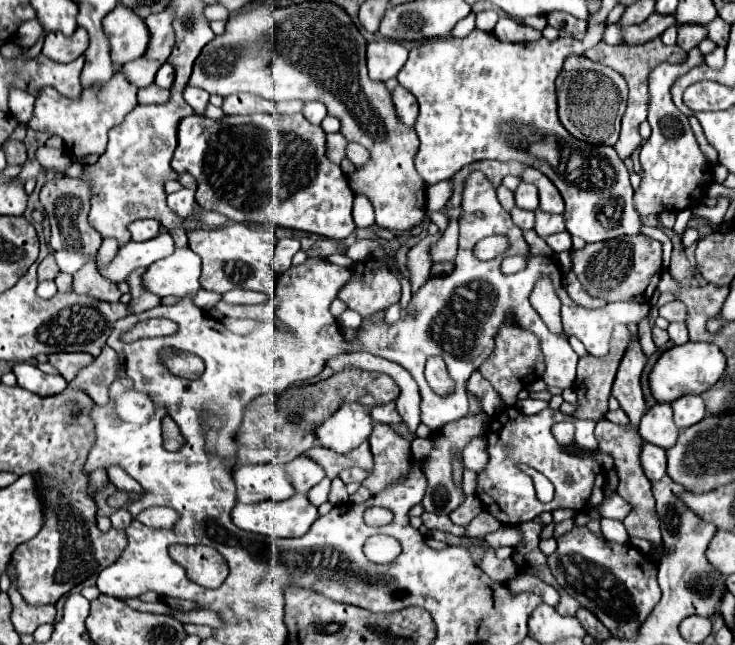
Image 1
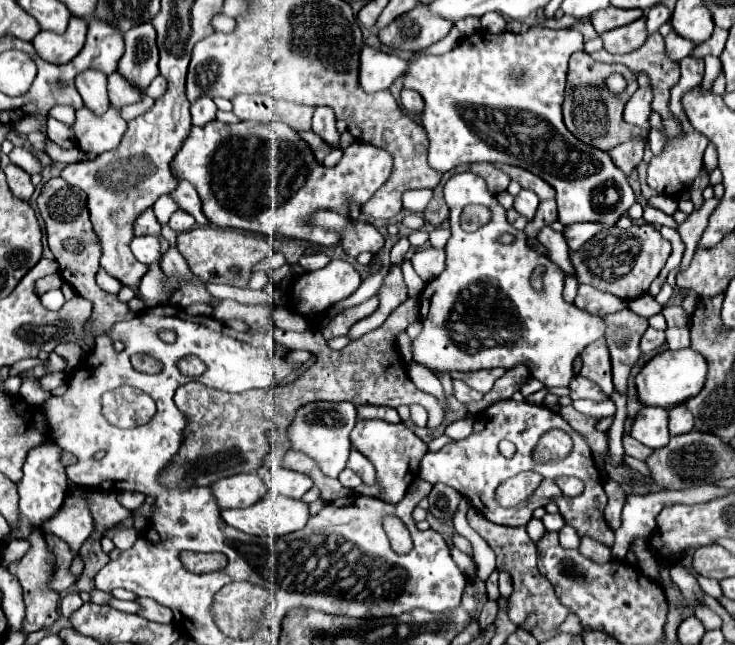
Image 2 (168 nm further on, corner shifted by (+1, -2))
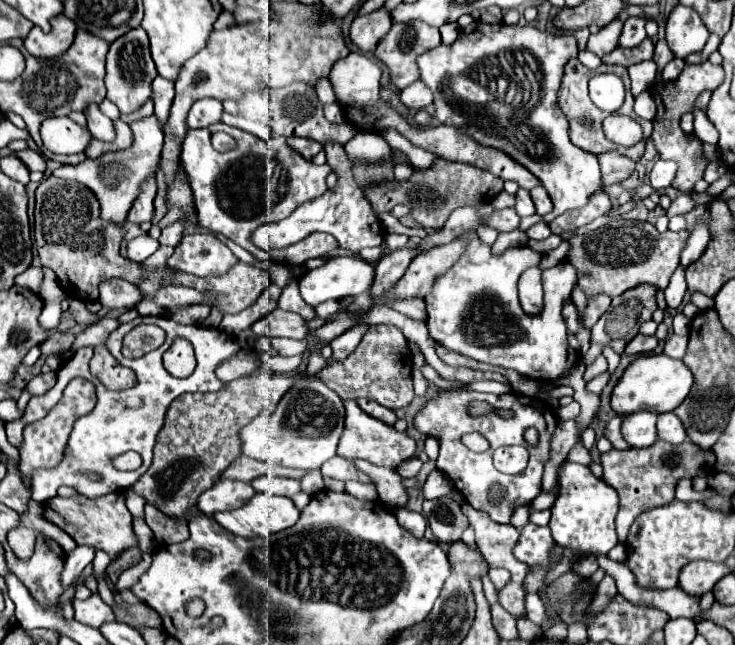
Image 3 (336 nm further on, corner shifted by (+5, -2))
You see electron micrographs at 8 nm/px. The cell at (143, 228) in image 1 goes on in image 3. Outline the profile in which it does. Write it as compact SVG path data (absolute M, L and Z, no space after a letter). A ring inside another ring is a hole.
M149 179L147 183L143 183L143 193L139 195L139 199L133 203L131 211L129 211L129 217L127 221L135 223L135 225L141 225L145 221L151 221L153 219L153 199L155 199L155 179Z

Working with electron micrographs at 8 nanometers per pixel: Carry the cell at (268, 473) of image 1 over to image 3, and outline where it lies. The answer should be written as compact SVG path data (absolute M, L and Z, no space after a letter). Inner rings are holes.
M221 477L211 489L201 493L197 507L199 511L209 515L213 515L215 511L233 511L243 507L253 495L255 489L251 487L251 483Z

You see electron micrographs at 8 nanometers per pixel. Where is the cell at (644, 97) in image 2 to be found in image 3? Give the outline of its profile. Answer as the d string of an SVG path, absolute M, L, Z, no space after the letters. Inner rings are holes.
M653 61L647 63L639 63L639 65L631 65L629 67L629 77L631 77L631 89L633 95L639 97L643 91L647 91L657 75L657 65Z

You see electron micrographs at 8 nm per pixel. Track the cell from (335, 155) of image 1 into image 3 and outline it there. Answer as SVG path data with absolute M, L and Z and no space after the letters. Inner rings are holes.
M289 137L287 145L293 147L295 151L299 151L305 159L313 159L323 149L321 143L313 141L313 139L305 139L305 137Z

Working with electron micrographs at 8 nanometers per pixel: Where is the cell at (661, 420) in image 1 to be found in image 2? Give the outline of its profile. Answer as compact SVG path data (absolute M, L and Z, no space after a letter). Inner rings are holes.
M643 407L633 419L631 437L651 449L665 447L669 443L667 417L667 411L661 407Z

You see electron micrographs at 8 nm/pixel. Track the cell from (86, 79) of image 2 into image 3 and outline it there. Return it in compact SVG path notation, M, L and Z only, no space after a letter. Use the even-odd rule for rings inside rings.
M91 103L89 107L85 107L83 113L87 117L87 129L91 131L93 137L97 137L101 141L111 141L115 137L113 121L101 113L97 103Z

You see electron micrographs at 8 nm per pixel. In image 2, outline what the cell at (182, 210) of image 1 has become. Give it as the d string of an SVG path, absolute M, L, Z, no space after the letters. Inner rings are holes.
M175 211L173 215L171 215L171 219L169 219L169 227L173 229L173 231L177 231L177 233L183 233L183 231L189 231L191 227L195 225L195 219L191 217L191 215L187 215L185 211Z

